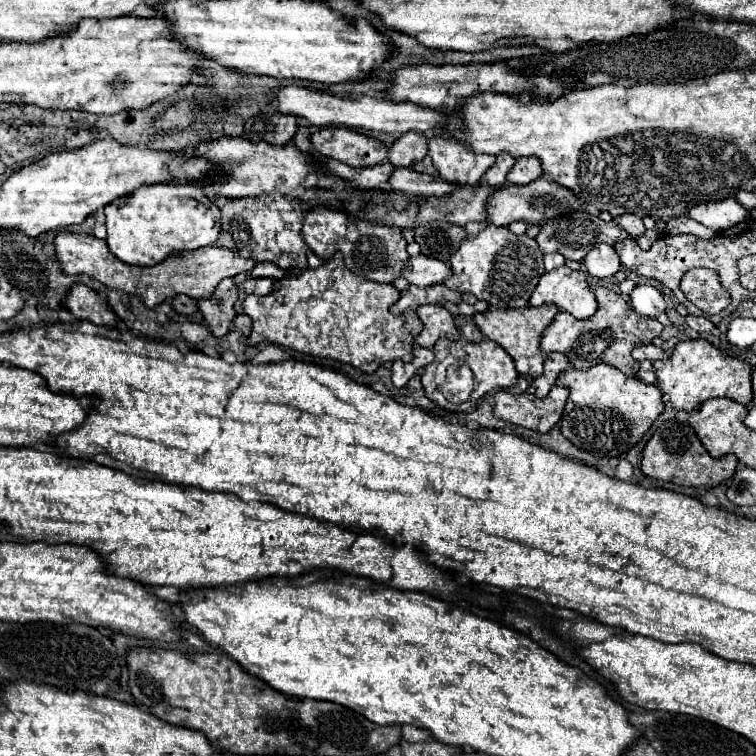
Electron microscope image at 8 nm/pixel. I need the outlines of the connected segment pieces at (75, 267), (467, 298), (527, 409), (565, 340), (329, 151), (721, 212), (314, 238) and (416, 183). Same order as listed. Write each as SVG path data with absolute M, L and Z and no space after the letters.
M60 231L54 239L54 251L62 265L62 271L68 275L90 275L108 289L124 291L128 295L140 297L146 307L154 307L166 299L172 299L178 293L184 293L192 299L210 297L216 285L226 277L236 277L254 267L252 259L242 259L224 247L204 247L190 253L176 253L166 257L154 267L136 267L118 261L110 251L104 239L98 239L88 233L70 233Z
M462 295L462 303L458 305L458 309L460 309L462 315L474 315L478 311L486 311L488 303L486 301L478 301L472 295Z
M554 385L546 399L538 399L532 393L512 395L508 391L498 391L494 395L494 417L538 433L548 433L560 421L566 401L568 389L562 385Z
M598 287L596 301L598 301L598 311L586 321L578 321L570 313L560 311L554 317L552 325L544 329L540 337L540 349L544 353L552 353L552 351L564 353L572 361L574 369L588 369L598 363L606 363L620 369L624 375L634 377L640 369L640 363L632 357L632 349L642 347L646 343L650 345L656 337L660 337L664 327L656 319L640 317L638 313L634 313L630 305L624 301L624 297L612 289Z
M324 127L312 133L312 147L350 167L374 167L386 161L388 149L374 137L366 137L346 127Z
M728 197L722 201L710 201L710 203L696 205L694 209L690 209L688 215L692 219L696 219L698 223L720 233L720 231L726 231L726 229L738 225L740 221L744 221L748 213L734 197Z
M318 205L318 209L310 209L304 227L302 227L304 241L314 251L320 261L328 261L336 251L342 251L346 267L358 275L366 277L368 281L378 283L394 283L394 279L402 277L402 269L406 267L406 261L410 259L406 253L406 239L402 237L400 229L366 223L366 221L350 221L342 211Z
M394 167L390 179L388 179L392 191L404 191L412 195L446 195L454 189L454 185L446 183L440 177L416 173L408 167Z

